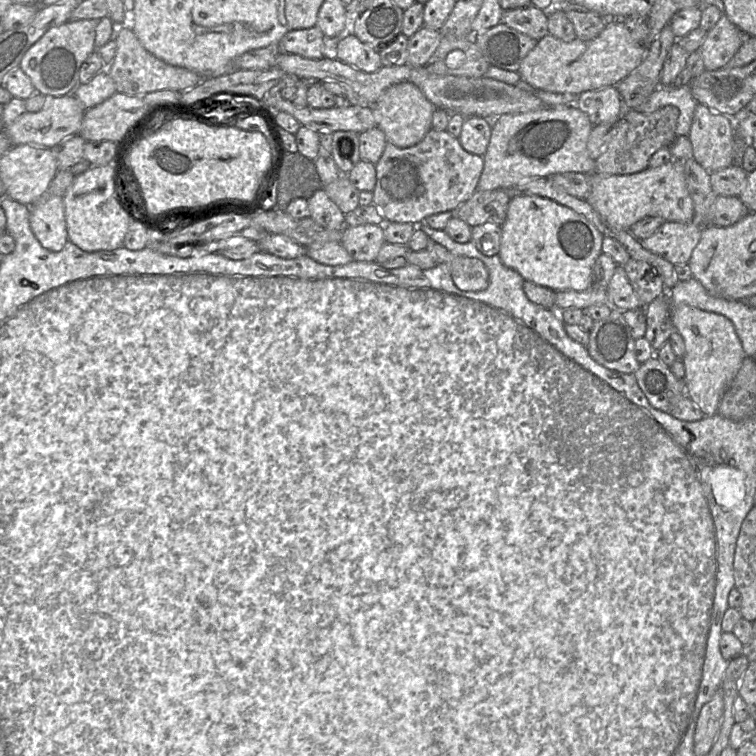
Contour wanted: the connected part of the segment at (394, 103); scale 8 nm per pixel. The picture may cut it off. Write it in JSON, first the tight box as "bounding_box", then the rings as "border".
{"bounding_box":[373,82,435,148],"border":[[[401,82],[386,89],[373,105],[376,124],[386,136],[386,141],[399,148],[408,148],[419,143],[432,128],[435,106],[422,91],[411,82]]]}

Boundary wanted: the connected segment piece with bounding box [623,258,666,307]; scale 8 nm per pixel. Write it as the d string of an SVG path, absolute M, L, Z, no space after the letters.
M630 258L623 265L628 280L641 301L642 307L646 307L654 299L666 294L662 277L652 265Z

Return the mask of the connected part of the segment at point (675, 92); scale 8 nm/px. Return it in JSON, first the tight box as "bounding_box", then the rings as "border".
{"bounding_box":[632,85,697,137],"border":[[[660,85],[649,95],[645,102],[632,110],[652,113],[664,106],[674,106],[678,109],[676,137],[688,136],[697,104],[689,85],[681,87]]]}

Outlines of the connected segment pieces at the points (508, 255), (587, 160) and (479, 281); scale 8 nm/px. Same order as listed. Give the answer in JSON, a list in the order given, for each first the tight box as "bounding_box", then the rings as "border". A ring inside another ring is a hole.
[{"bounding_box":[498,195,604,292],"border":[[[516,195],[509,202],[501,229],[498,255],[525,280],[553,291],[582,292],[592,287],[593,267],[602,253],[604,235],[584,216],[547,198]]]},{"bounding_box":[477,104,595,190],"border":[[[574,104],[501,115],[491,128],[491,138],[483,155],[484,166],[477,189],[507,190],[520,182],[557,173],[595,173],[595,160],[587,150],[587,141],[593,127],[587,114]]]},{"bounding_box":[426,238,490,291],"border":[[[429,238],[426,250],[437,264],[445,264],[454,284],[464,291],[483,291],[490,283],[489,272],[476,258],[457,256]]]}]

